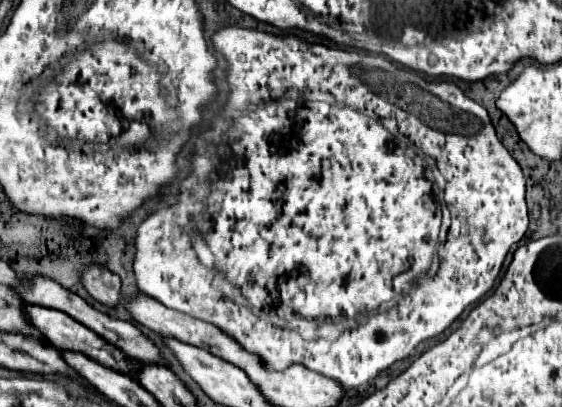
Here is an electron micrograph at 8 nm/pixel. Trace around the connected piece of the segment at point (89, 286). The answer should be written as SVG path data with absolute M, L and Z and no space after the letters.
M92 265L84 269L86 291L106 307L116 307L120 301L120 277L110 273L102 265Z

